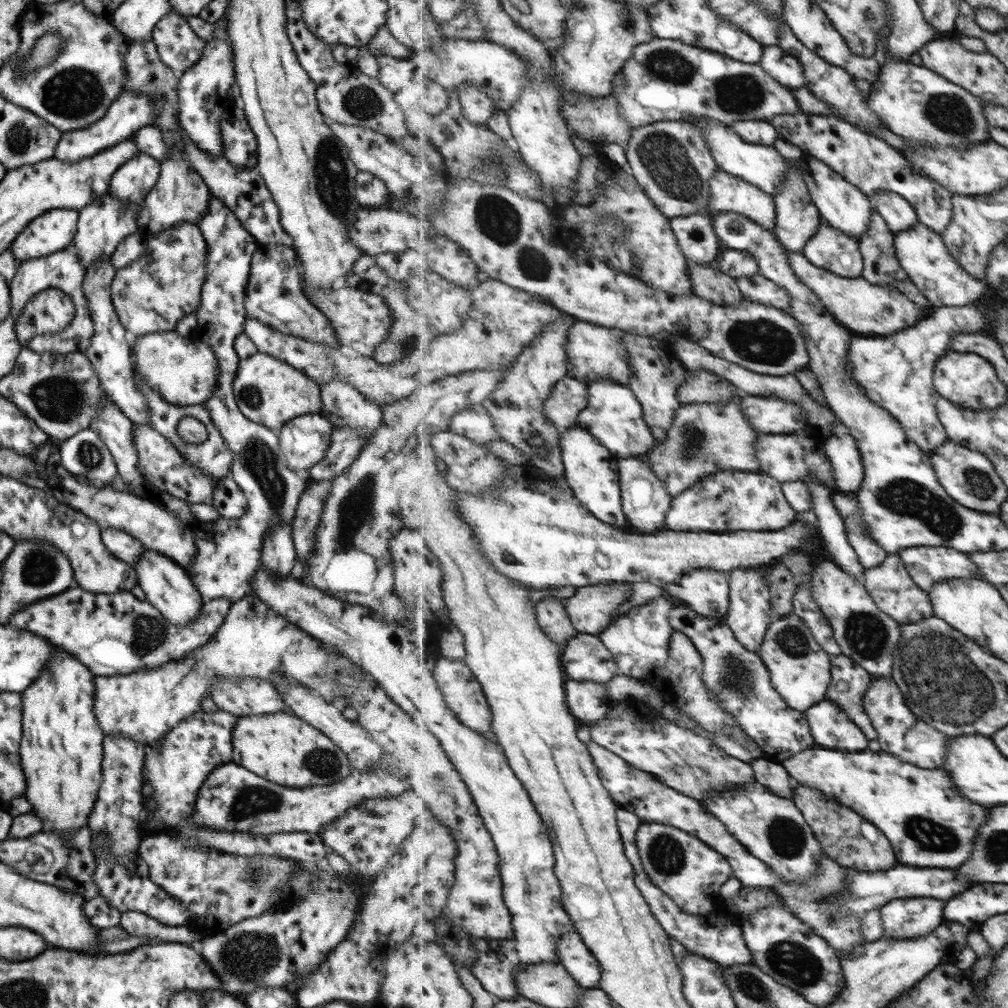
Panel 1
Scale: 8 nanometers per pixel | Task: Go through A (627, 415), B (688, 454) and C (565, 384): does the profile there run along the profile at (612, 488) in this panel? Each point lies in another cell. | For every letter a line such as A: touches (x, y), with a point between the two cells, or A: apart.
A: touches (597, 438)
B: apart
C: touches (569, 427)

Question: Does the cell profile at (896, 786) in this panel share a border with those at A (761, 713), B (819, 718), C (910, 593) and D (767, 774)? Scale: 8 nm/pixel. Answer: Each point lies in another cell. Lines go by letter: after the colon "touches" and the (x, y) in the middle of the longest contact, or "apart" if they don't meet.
A: touches (799, 752)
B: touches (840, 750)
C: apart
D: touches (787, 770)

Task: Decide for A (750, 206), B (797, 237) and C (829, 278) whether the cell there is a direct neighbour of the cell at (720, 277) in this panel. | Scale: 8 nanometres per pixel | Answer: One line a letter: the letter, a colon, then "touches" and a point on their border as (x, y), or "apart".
A: apart
B: apart
C: apart

